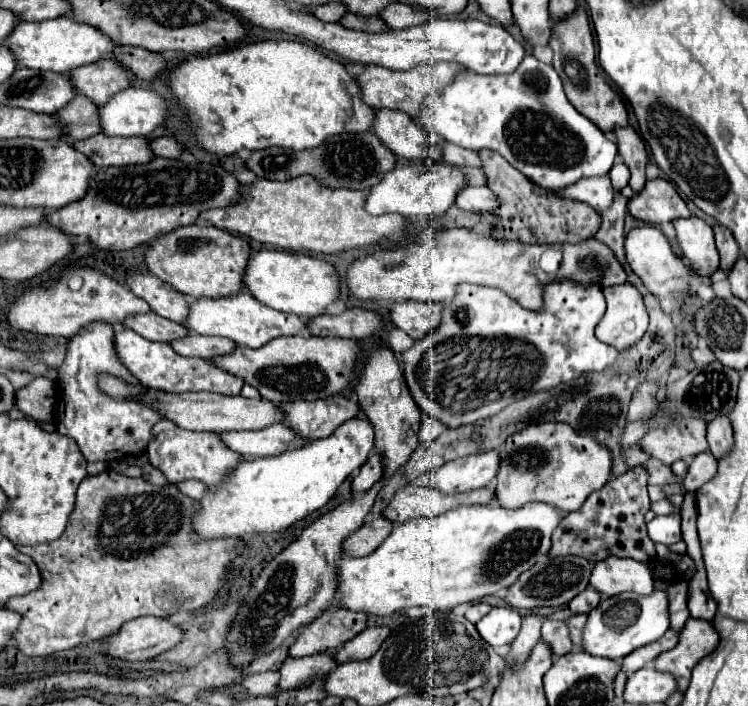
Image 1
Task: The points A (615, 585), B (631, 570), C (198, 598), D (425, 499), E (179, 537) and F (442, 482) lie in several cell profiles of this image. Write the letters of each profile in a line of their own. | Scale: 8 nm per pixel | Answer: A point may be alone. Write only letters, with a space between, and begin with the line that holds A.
A B
C E
D
F

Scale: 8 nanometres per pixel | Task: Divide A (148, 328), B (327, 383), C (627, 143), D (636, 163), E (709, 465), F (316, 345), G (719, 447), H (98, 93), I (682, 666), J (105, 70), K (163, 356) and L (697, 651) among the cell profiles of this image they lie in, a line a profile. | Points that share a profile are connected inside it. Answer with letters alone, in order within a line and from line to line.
A
B F
C D
E
G
H J
I L
K

